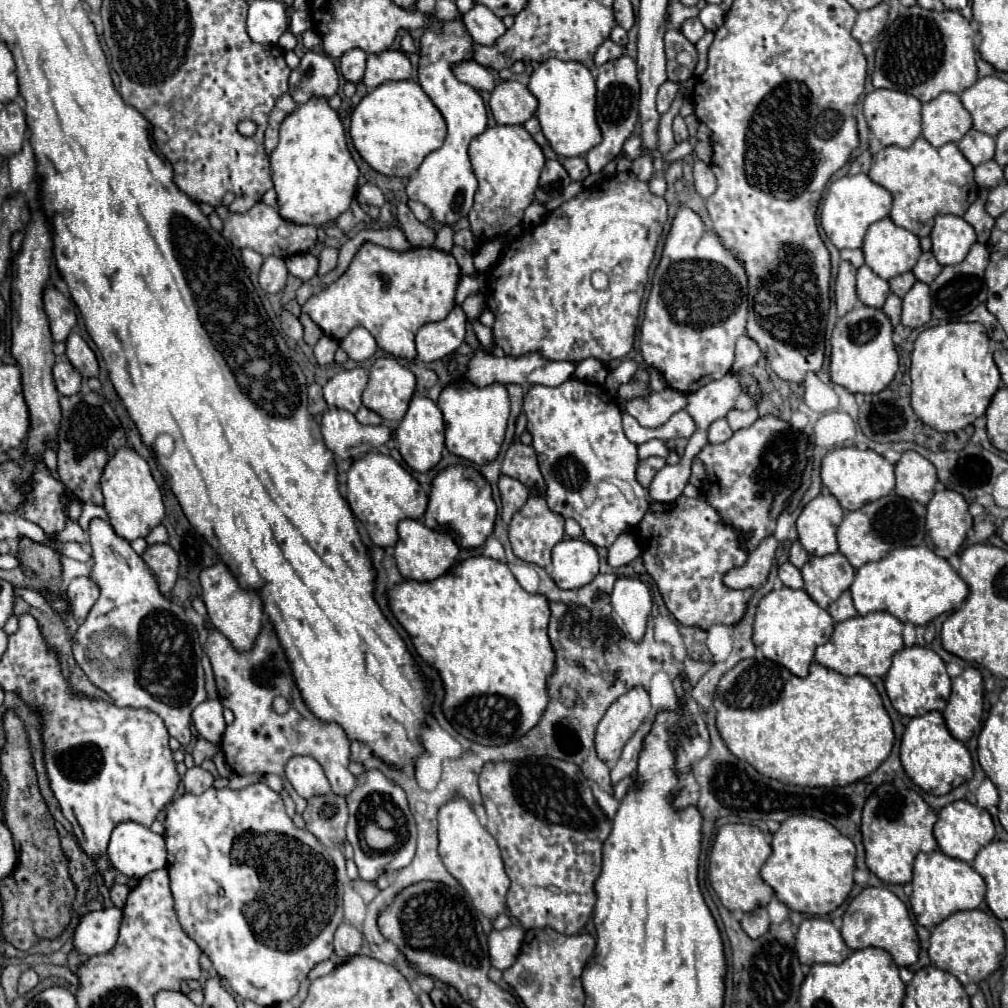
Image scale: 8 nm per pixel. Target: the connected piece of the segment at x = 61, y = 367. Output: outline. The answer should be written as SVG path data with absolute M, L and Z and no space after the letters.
M67 360L57 362L55 368L53 368L53 376L55 376L57 392L61 396L69 396L69 394L77 394L79 392L81 374L71 366L71 362L67 362Z

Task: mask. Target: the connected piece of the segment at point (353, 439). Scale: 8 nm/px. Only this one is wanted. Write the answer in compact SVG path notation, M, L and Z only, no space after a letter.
M327 410L321 422L321 434L325 446L343 460L359 460L363 458L371 446L377 448L387 444L391 438L391 428L387 424L381 426L363 426L355 420L355 416L347 410Z

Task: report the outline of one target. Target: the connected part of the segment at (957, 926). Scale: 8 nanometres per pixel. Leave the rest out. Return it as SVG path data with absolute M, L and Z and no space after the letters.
M963 910L951 914L931 930L929 942L931 962L941 970L951 972L955 978L959 978L961 984L985 980L991 972L995 972L1001 966L1005 956L1003 930L997 924L997 918L983 910Z

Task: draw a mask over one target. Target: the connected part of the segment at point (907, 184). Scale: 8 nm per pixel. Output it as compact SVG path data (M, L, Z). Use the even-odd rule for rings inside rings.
M917 138L909 148L887 146L875 154L875 162L869 170L869 178L889 190L893 196L893 208L889 218L917 234L917 238L929 236L933 220L939 214L963 216L971 202L977 198L977 188L973 180L973 166L959 152L957 144L945 144L933 148L925 138Z

